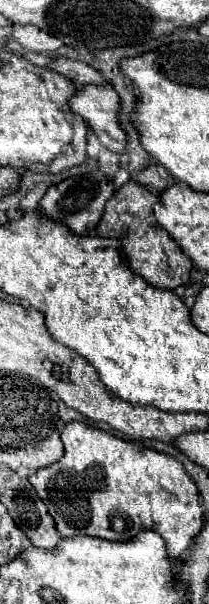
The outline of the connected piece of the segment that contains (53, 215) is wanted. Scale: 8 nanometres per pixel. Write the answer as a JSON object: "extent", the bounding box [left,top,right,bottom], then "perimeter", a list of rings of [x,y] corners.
{"extent":[39,171,115,235],"perimeter":[[[93,171],[77,177],[69,177],[61,183],[55,183],[47,189],[47,193],[39,201],[39,213],[43,213],[47,219],[55,223],[63,223],[71,229],[75,235],[91,235],[95,225],[99,223],[103,215],[105,201],[115,193],[115,187],[111,179],[107,179],[103,173]]]}

